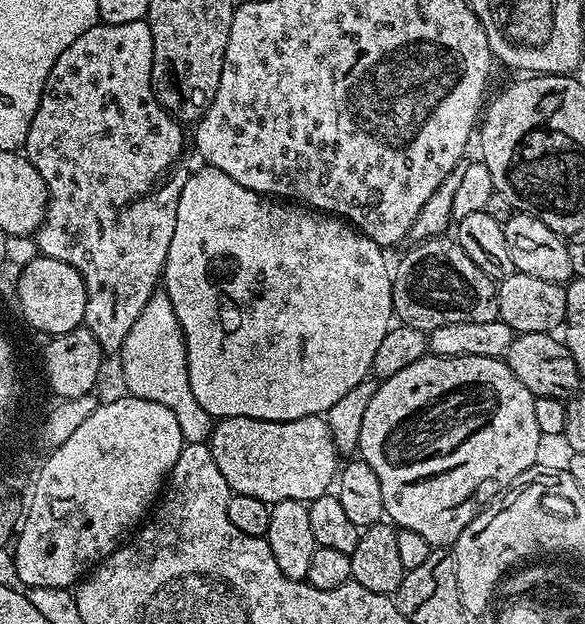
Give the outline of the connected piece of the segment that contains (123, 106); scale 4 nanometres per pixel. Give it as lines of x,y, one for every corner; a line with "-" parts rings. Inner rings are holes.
146,20
133,23
117,23
116,25
98,24
93,26
81,39
73,39
65,51
61,51
61,59
53,63
49,71
49,79
43,88
41,103
31,120
27,132
25,155
33,167
45,179
47,184
47,214
41,227
33,235
33,241
39,244
38,252
44,257
61,259
69,263
81,275
87,292
83,325
97,339
104,354
118,354
125,343
125,335
133,328
133,323
145,311
145,303
157,292
163,275
163,264
169,251
169,239
173,239
173,227
177,219
177,199
181,195
181,187
185,180
185,173
179,170
179,156
183,153
184,126
176,121
155,98
155,89
151,86
151,68
153,67
153,35

